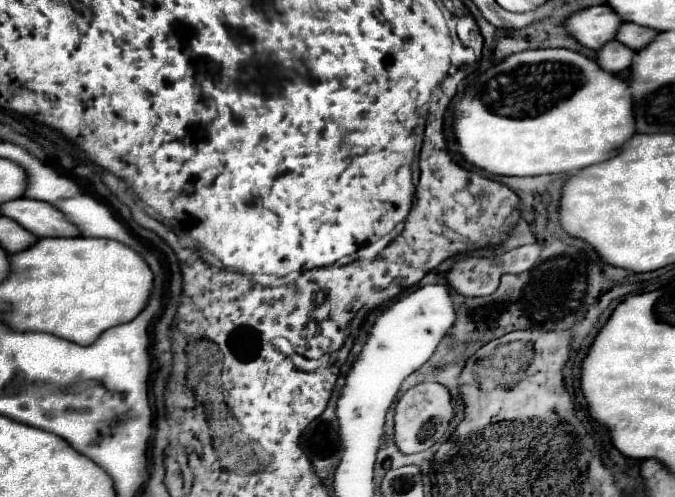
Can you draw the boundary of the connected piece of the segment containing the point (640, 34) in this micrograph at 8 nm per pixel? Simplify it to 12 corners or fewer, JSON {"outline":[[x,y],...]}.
{"outline":[[625,22],[617,40],[643,50],[659,32]]}

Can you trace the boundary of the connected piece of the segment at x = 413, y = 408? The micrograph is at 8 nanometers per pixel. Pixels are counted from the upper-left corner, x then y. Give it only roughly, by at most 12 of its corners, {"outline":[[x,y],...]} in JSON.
{"outline":[[443,384],[409,388],[395,408],[403,454],[443,440],[455,418]]}

